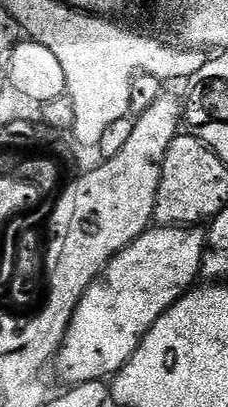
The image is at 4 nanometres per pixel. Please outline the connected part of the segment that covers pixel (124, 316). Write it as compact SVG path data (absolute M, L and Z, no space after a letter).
M180 225L150 227L146 229L145 232L140 233L140 235L137 236L126 249L119 251L114 255L114 257L107 263L107 267L104 271L93 280L91 287L87 289L83 295L83 299L81 299L75 307L75 315L71 319L67 335L63 339L61 349L55 358L56 370L58 368L61 371L61 377L65 380L65 383L68 383L69 385L78 385L84 381L105 381L106 379L112 378L114 373L118 373L118 371L133 358L135 351L139 347L139 343L145 338L147 331L151 331L151 327L154 323L158 321L184 293L188 293L190 289L198 284L197 277L200 278L202 276L201 264L203 263L203 255L205 254L206 236L206 230L201 227L182 227Z

